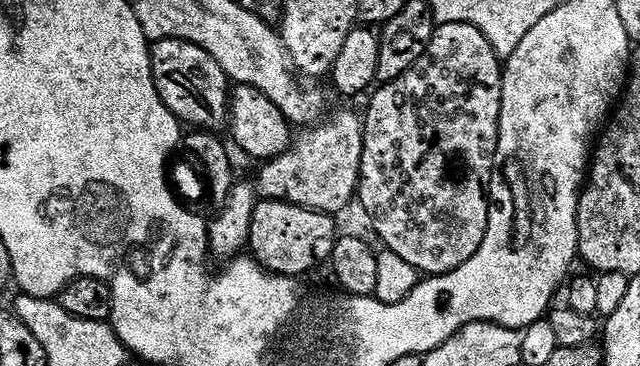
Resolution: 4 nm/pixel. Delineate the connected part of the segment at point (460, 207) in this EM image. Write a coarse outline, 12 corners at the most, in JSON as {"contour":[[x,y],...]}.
{"contour":[[455,23],[372,92],[359,203],[414,272],[487,237],[501,117]]}

